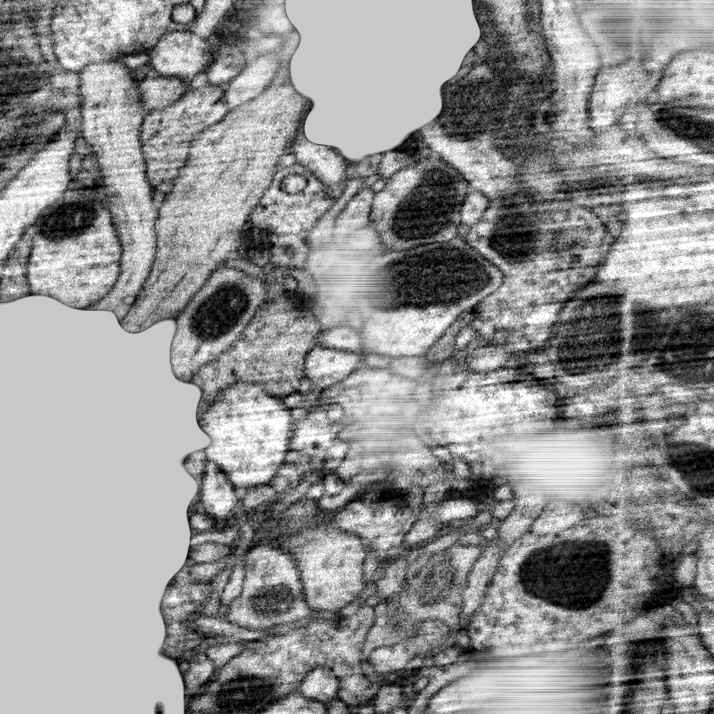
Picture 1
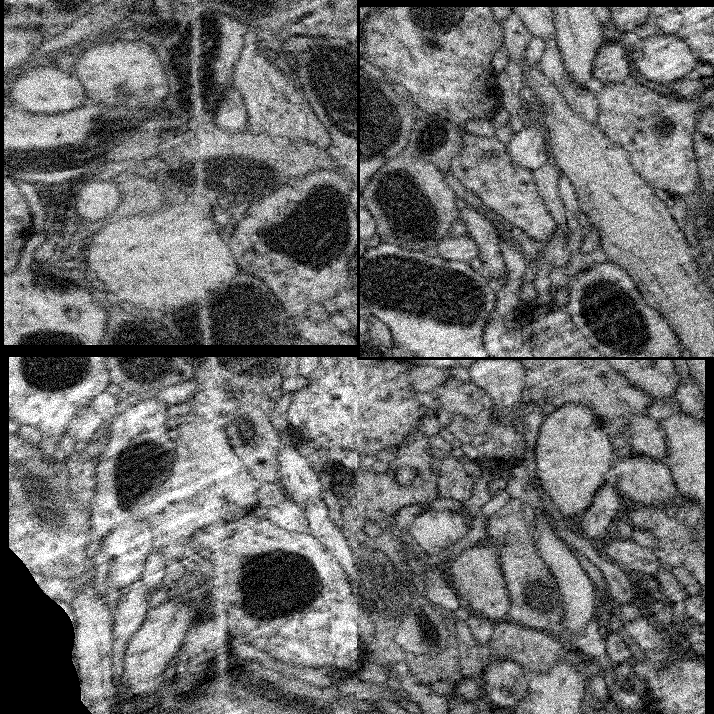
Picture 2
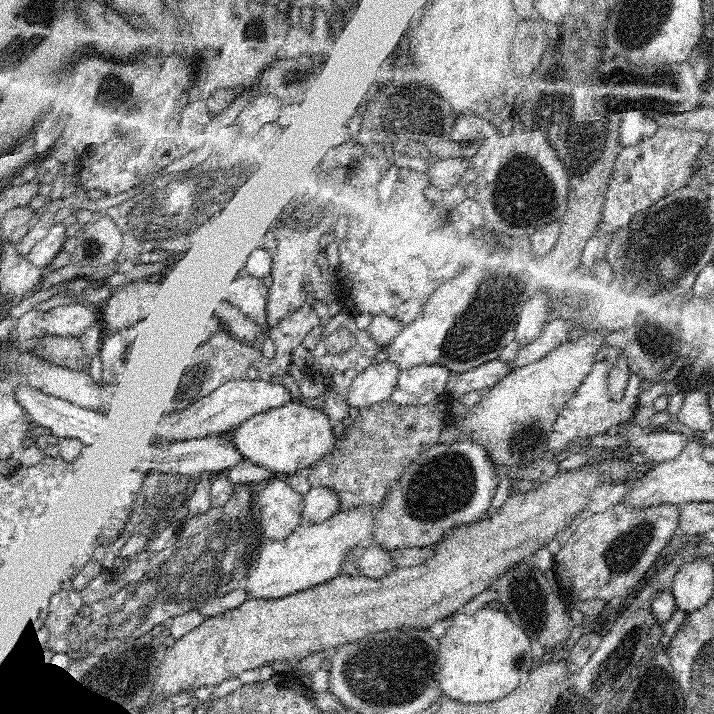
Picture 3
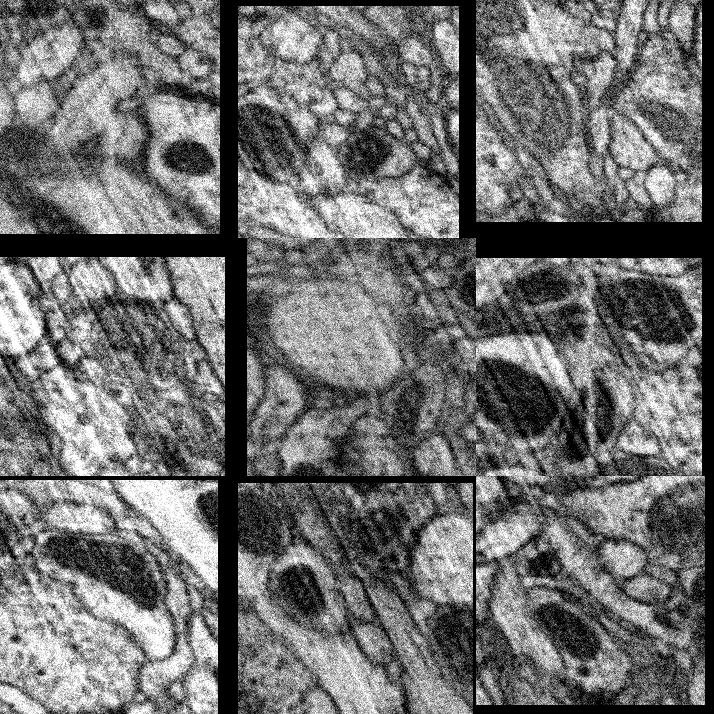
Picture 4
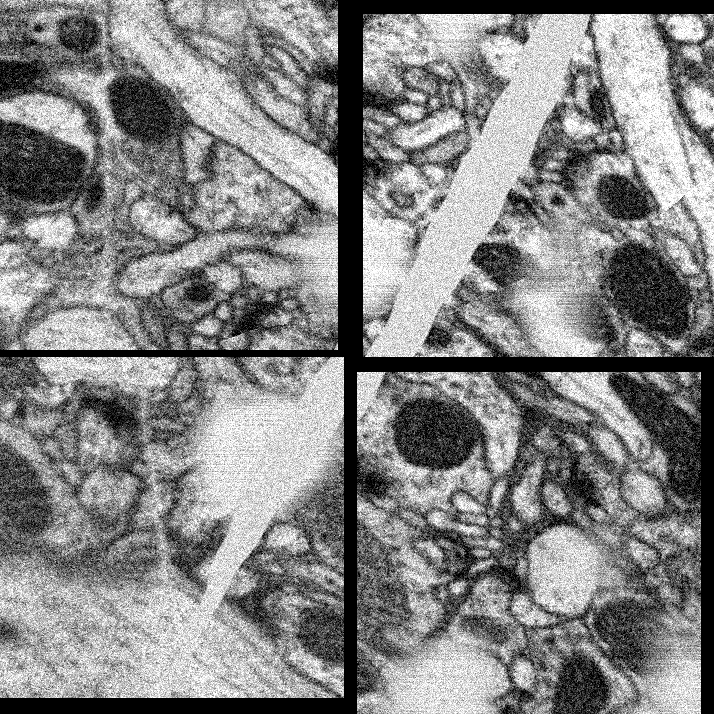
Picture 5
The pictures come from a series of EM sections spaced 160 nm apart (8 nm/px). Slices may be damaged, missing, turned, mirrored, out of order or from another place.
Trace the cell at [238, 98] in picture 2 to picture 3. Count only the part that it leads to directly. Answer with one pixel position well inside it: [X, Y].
[635, 127]

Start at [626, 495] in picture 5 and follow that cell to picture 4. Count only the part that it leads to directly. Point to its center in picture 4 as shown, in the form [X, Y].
[92, 281]

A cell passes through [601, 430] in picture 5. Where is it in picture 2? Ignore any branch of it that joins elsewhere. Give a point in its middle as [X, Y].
[647, 436]

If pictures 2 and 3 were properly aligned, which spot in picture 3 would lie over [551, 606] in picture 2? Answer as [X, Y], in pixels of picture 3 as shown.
[117, 374]

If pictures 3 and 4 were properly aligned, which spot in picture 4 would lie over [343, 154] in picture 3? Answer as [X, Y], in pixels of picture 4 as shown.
[466, 466]

